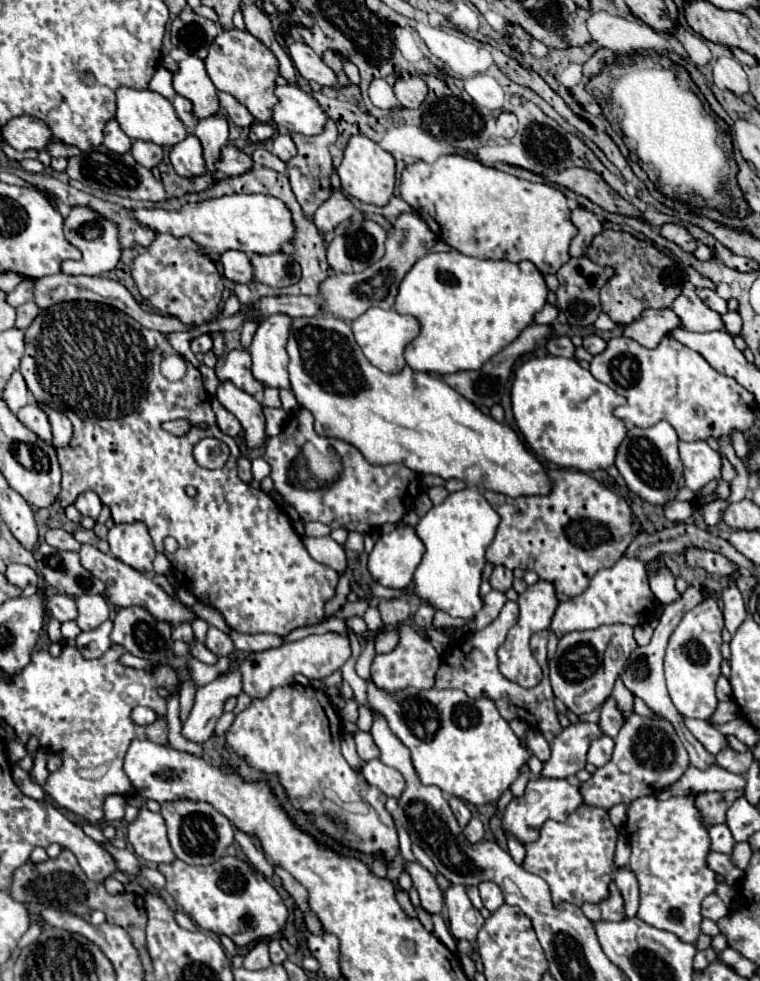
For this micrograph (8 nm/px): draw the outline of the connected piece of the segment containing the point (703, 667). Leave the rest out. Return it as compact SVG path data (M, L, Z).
M714 598L700 602L696 608L688 610L676 630L670 636L666 656L664 656L664 672L666 672L666 688L672 704L678 708L682 716L708 720L716 706L716 680L720 676L720 646L722 646L722 612Z

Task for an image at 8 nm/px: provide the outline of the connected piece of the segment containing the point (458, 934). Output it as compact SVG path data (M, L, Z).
M450 886L446 896L446 910L448 910L448 928L456 940L470 940L476 942L476 934L484 924L480 912L472 906L466 896L464 886Z

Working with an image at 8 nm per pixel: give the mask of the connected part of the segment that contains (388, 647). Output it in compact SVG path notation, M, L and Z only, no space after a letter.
M388 628L376 638L376 652L384 654L384 652L392 652L392 648L396 648L396 644L400 642L400 636L394 628Z

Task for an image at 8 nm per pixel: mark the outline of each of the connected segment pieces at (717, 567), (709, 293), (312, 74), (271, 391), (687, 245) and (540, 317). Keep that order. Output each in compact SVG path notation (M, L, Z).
M692 548L684 556L686 556L688 566L700 566L706 572L716 574L716 576L732 576L734 572L738 572L738 566L734 562L730 562L726 556L718 554L718 552Z
M708 288L698 290L698 296L700 296L700 300L704 300L704 304L706 304L708 308L712 308L714 312L718 312L720 316L724 316L724 314L728 312L726 300L722 300L714 290L708 290Z
M292 42L288 46L288 54L290 54L298 74L304 80L308 80L308 82L314 80L320 86L336 86L340 90L340 86L336 82L336 74L322 62L322 58L316 52L312 52L312 48L308 44Z
M266 388L263 392L261 405L264 407L278 408L281 407L281 400L278 388Z
M664 224L664 226L660 228L660 234L662 234L666 240L678 244L684 252L694 252L696 246L698 246L698 242L688 234L686 228L676 226L676 224Z
M546 306L534 316L532 324L552 324L556 318L558 318L558 310L552 308L552 306Z

